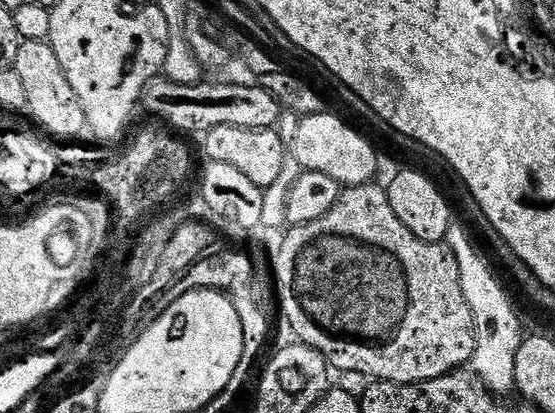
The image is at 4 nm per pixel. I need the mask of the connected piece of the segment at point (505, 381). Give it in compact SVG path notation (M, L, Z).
M454 226L451 227L446 238L458 260L461 288L464 289L465 300L472 308L475 345L470 368L473 368L489 391L496 393L512 390L515 354L524 337L524 331L518 322L512 302L504 296L503 290L498 287L495 274L470 237L464 235L458 226Z

